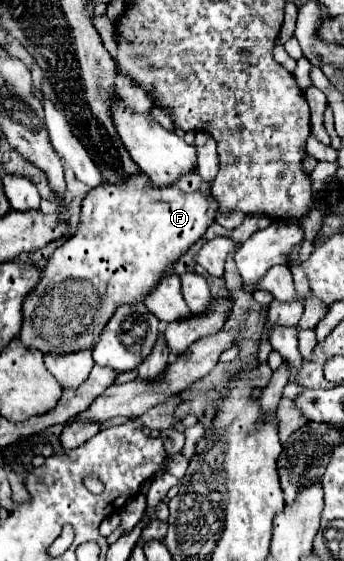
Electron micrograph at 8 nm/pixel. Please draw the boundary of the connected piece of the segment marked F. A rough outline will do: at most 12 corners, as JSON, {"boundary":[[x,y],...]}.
{"boundary":[[199,173],[101,183],[19,339],[91,349],[215,221]]}

